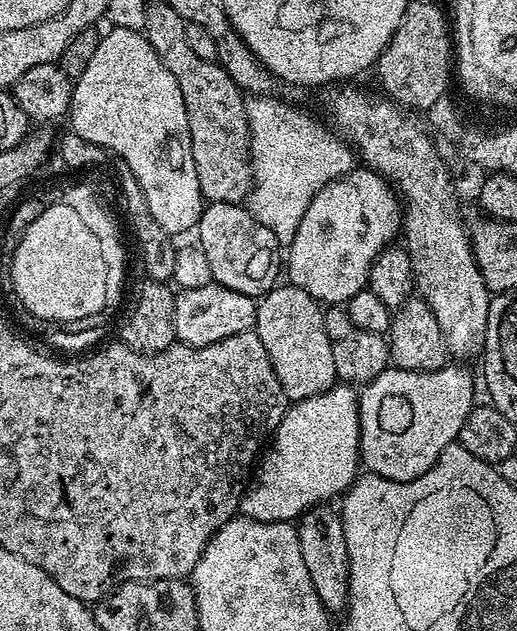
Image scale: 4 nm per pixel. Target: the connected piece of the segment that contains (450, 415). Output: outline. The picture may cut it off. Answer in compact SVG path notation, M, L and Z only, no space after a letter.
M446 364L441 370L430 372L389 368L383 370L374 380L363 383L358 394L360 404L359 465L367 473L377 474L395 482L409 482L426 473L436 463L440 453L459 439L462 424L474 405L472 378L460 366L463 365Z

